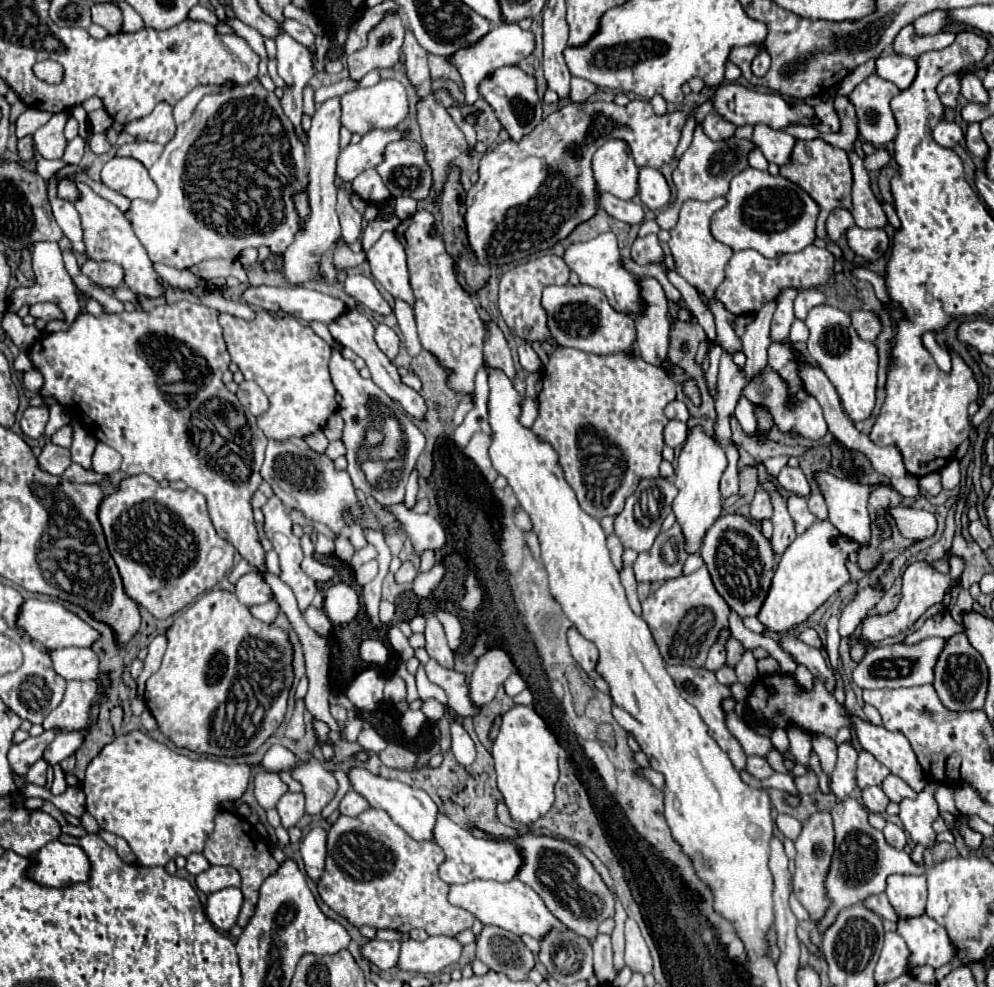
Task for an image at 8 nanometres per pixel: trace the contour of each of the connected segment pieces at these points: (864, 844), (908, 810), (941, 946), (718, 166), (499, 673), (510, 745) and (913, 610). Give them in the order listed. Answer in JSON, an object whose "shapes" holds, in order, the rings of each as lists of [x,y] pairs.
{"shapes":[[[[853,798],[841,800],[833,810],[833,824],[835,824],[835,852],[829,866],[829,874],[825,876],[825,890],[829,894],[829,914],[815,922],[819,934],[823,934],[837,918],[839,910],[853,906],[857,902],[865,902],[873,894],[885,892],[885,882],[891,874],[925,874],[927,866],[913,862],[913,858],[905,850],[897,850],[889,846],[883,838],[883,832],[875,830],[867,820],[867,810]]],[[[927,782],[915,800],[901,802],[899,818],[905,830],[911,834],[911,838],[923,846],[935,844],[935,832],[931,828],[931,822],[939,816],[937,800],[933,796],[937,788],[939,788],[939,782]]],[[[927,914],[911,920],[899,918],[897,926],[899,936],[909,946],[909,970],[915,966],[939,968],[955,962],[957,950],[953,950],[953,942],[949,942],[947,930]]],[[[697,126],[691,146],[681,156],[681,160],[679,160],[675,172],[673,172],[673,182],[675,182],[675,188],[677,188],[677,200],[669,208],[665,208],[663,212],[657,214],[657,224],[663,230],[671,230],[677,222],[677,214],[679,214],[681,204],[689,198],[693,198],[693,200],[713,200],[713,198],[725,196],[727,190],[729,190],[731,178],[747,168],[747,152],[753,146],[755,144],[751,140],[739,140],[739,138],[713,142],[703,134],[701,126]]],[[[489,648],[477,662],[471,674],[471,700],[477,706],[485,706],[495,698],[497,688],[515,672],[509,654],[501,648]]],[[[515,704],[509,712],[503,714],[503,724],[497,740],[493,742],[493,760],[497,770],[497,786],[505,796],[505,806],[519,824],[529,824],[539,820],[551,808],[555,796],[553,786],[559,776],[557,754],[559,742],[549,730],[547,722],[531,706]]],[[[917,562],[917,564],[911,564],[905,574],[903,574],[903,598],[899,602],[899,606],[885,614],[885,616],[873,616],[873,618],[865,618],[863,620],[863,638],[867,638],[869,642],[879,642],[887,636],[897,636],[899,632],[903,632],[905,628],[909,628],[929,606],[933,604],[941,604],[943,600],[943,594],[945,590],[949,588],[949,574],[941,574],[937,572],[935,568],[931,568],[929,564],[925,562]]]]}

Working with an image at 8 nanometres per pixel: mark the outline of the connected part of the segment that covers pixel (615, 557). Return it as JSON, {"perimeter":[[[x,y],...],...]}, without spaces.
{"perimeter":[[[615,534],[607,536],[607,548],[609,548],[609,552],[611,552],[611,560],[613,560],[613,564],[615,564],[617,568],[621,568],[621,554],[623,554],[623,546],[621,546],[621,542],[619,542],[619,538],[617,538]]]}

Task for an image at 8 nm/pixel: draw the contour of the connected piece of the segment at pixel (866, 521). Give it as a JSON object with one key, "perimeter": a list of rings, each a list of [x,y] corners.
{"perimeter":[[[817,472],[815,478],[817,478],[821,492],[825,496],[825,502],[829,506],[829,522],[839,530],[841,536],[845,536],[851,542],[857,542],[861,546],[867,546],[871,542],[871,518],[867,516],[867,500],[869,500],[869,494],[875,488],[879,488],[881,484],[851,482],[847,478],[835,478],[827,472]]]}

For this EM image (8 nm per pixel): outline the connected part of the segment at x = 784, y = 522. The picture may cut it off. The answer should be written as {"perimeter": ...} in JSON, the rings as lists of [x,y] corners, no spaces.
{"perimeter":[[[765,482],[763,490],[767,490],[771,494],[771,500],[773,500],[773,516],[771,516],[773,536],[771,536],[771,546],[773,546],[775,556],[779,558],[787,550],[787,546],[793,542],[793,538],[797,538],[797,532],[795,532],[793,518],[787,512],[787,504],[779,496],[779,492],[773,488],[773,484]]]}

